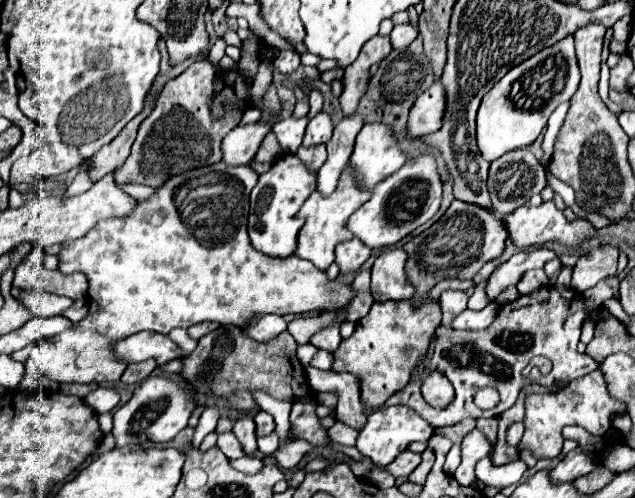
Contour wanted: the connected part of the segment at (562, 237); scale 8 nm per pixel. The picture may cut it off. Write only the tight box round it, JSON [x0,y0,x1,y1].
[500,202,594,250]

